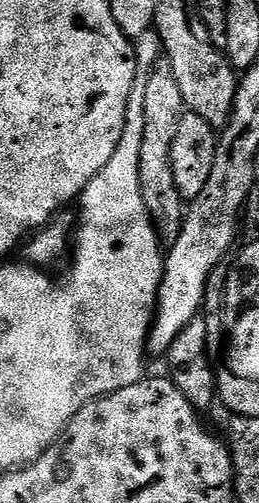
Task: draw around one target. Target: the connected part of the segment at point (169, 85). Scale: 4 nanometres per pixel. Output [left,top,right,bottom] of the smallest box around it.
[137,62,185,246]

